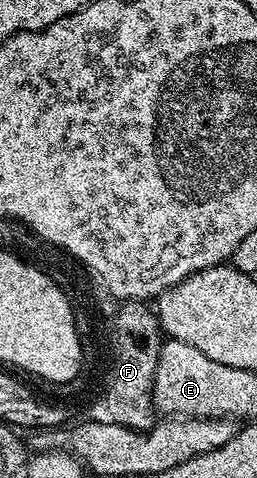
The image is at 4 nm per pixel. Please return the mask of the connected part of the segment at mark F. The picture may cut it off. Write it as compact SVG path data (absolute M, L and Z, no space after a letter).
M143 301L124 302L116 315L111 347L103 353L97 371L93 371L93 375L103 381L97 393L99 403L93 404L89 413L93 421L119 424L140 432L154 426L157 415L151 389L162 344L163 332L154 310Z

